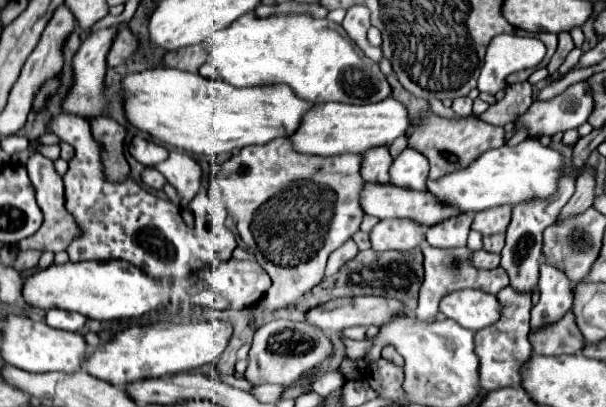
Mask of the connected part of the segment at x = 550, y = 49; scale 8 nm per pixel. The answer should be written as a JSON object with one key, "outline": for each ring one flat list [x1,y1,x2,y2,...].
{"outline":[[537,34,537,38,547,46,547,54,545,54,543,62,539,64,539,68,545,68,549,64,549,60,551,60,551,56,557,50,557,34]]}

